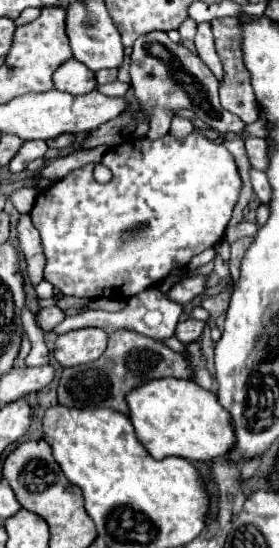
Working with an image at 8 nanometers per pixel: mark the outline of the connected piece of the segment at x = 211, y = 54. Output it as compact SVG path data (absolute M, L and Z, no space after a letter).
M200 23L198 25L198 33L194 37L194 43L196 43L196 51L198 51L200 59L212 69L216 79L222 83L224 67L222 67L222 59L218 57L216 49L214 49L214 35L212 35L210 23Z

